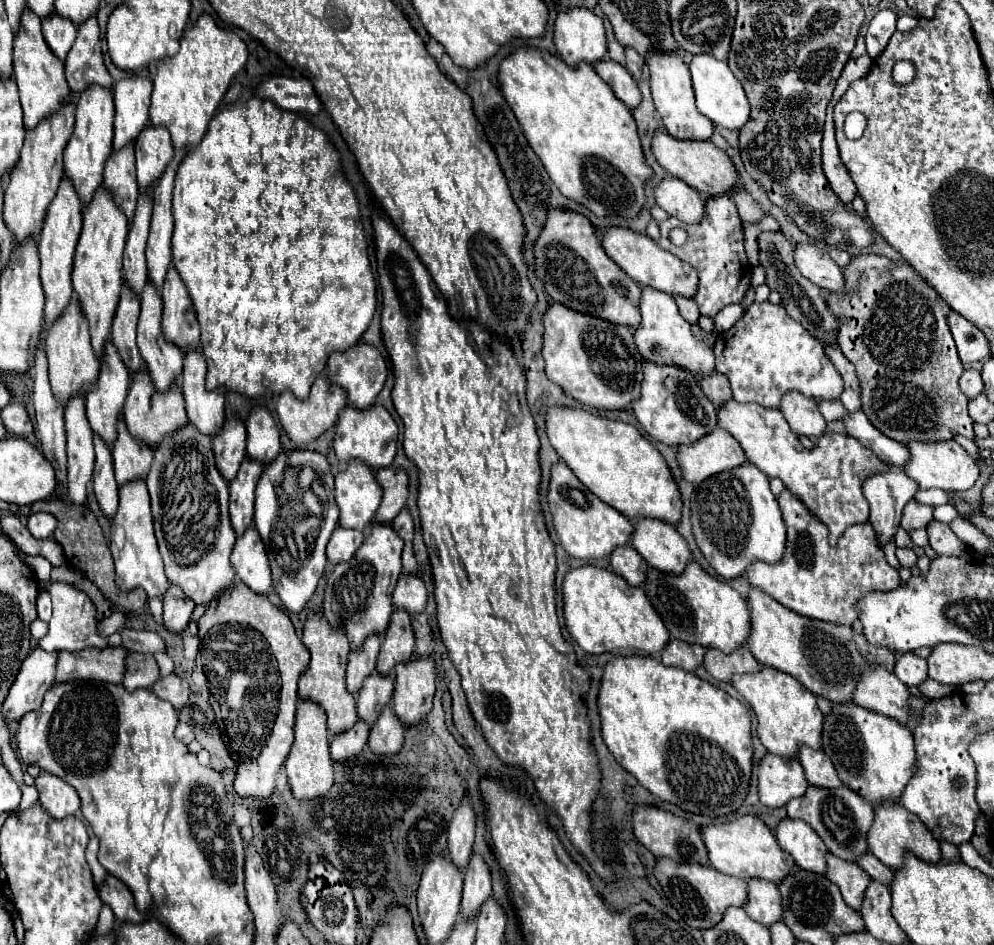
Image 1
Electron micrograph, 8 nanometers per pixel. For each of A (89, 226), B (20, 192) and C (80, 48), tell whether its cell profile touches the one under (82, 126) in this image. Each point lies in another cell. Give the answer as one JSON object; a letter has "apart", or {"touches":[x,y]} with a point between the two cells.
{"A":{"touches":[93,197]},"B":{"touches":[70,137]},"C":{"touches":[92,86]}}

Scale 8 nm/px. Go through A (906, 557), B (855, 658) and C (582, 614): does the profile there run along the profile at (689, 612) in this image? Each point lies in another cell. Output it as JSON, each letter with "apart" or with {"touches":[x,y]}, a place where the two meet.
{"A":"apart","B":{"touches":[749,621]},"C":{"touches":[655,611]}}

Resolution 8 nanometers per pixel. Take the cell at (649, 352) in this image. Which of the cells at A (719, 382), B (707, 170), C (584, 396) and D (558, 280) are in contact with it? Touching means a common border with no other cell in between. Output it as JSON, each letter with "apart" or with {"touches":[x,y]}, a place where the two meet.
{"A":{"touches":[706,374]},"B":"apart","C":{"touches":[635,344]},"D":{"touches":[638,308]}}

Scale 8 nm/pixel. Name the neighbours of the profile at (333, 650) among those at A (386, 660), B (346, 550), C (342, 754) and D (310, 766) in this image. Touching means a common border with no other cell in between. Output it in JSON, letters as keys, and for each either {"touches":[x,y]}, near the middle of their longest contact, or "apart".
{"A":"apart","B":"apart","C":{"touches":[344,731]},"D":{"touches":[323,710]}}

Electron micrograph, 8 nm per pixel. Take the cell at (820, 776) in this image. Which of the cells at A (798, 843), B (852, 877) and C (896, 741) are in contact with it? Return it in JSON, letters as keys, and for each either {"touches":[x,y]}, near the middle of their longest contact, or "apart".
{"A":"apart","B":"apart","C":{"touches":[833,765]}}

